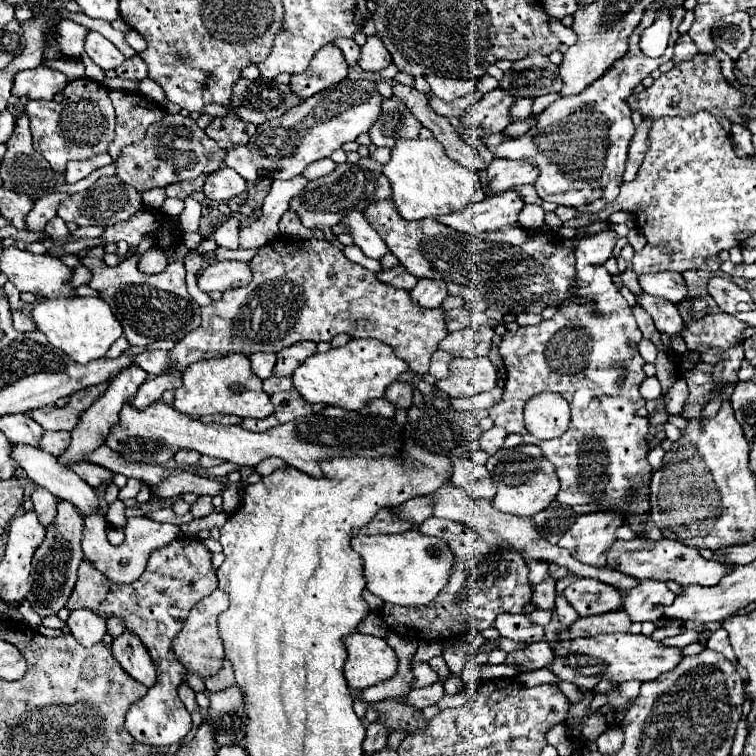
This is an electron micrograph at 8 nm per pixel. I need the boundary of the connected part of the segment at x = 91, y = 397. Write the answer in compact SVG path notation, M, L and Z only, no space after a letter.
M108 383L96 385L96 387L86 387L84 391L78 391L76 395L70 397L66 407L40 407L36 411L28 411L36 423L40 423L48 431L74 431L82 413L106 391Z

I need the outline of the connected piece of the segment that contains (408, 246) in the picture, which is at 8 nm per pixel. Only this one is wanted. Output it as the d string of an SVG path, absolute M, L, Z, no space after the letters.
M392 199L372 203L364 215L414 277L444 281L452 297L486 301L490 309L498 309L504 315L542 313L546 307L560 307L574 297L570 291L570 283L576 279L574 247L568 247L550 231L530 233L518 225L508 225L496 231L468 235L430 217L406 221L398 215Z

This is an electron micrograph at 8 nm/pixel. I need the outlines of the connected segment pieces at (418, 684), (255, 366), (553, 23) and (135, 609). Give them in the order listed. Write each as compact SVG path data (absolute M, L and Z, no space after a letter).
M428 663L414 665L412 673L414 673L414 682L412 684L412 688L414 689L426 687L426 685L432 685L432 683L440 681L440 675Z
M256 353L256 355L250 355L250 363L252 363L252 371L254 371L256 377L268 379L272 375L274 365L276 365L276 355L272 355L272 353Z
M550 19L548 27L550 27L550 31L552 31L564 45L574 45L576 39L578 39L576 33L574 33L574 29L572 29L572 27L564 27L562 21L558 21L558 19Z
M178 539L168 547L152 551L146 571L142 577L130 585L118 585L102 575L90 561L84 561L78 569L76 587L66 603L68 609L92 607L100 611L106 619L110 615L122 617L126 629L136 633L146 649L150 651L154 665L158 669L158 681L148 689L148 693L136 701L126 715L126 729L132 737L146 745L172 745L186 737L190 731L190 713L178 699L178 685L184 681L186 669L172 651L172 639L180 633L190 609L202 601L212 589L218 587L218 579L212 571L212 561L206 547L196 539Z

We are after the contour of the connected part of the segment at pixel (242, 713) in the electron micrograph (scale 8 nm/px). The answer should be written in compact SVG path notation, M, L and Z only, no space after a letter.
M232 685L226 691L210 693L208 719L216 729L218 745L240 745L244 741L248 723L242 689Z

